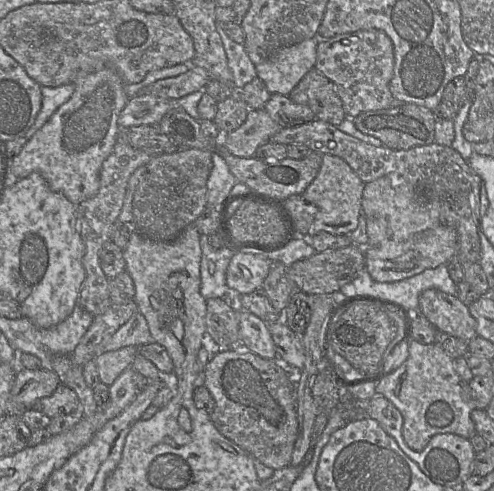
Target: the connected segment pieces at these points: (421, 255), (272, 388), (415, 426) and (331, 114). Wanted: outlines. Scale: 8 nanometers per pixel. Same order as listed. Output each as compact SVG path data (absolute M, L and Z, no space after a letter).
M389 174L365 183L362 209L365 213L368 235L368 243L363 248L365 269L377 282L395 282L412 277L428 268L447 264L455 255L458 241L456 230L447 225L436 205L425 203L423 198L398 174Z
M242 346L221 349L208 361L202 384L215 401L210 417L223 436L269 468L290 465L298 437L297 385L278 359L263 358Z
M412 338L399 344L388 357L385 370L389 374L377 383L377 395L387 398L403 417L402 434L405 443L414 451L421 452L437 434L455 434L470 439L475 433L471 413L476 409L474 393L469 382L464 381L454 369L452 359L437 344L421 344Z
M312 68L290 92L288 97L297 104L307 105L315 118L339 125L346 113L332 81Z

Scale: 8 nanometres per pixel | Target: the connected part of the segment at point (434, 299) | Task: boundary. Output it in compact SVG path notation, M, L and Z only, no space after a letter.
M436 288L424 290L419 296L418 313L436 329L452 336L466 341L477 336L476 320L457 295Z

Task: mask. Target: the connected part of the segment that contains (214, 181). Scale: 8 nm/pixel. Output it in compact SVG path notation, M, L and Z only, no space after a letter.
M212 152L212 169L207 180L207 207L220 207L230 198L233 186L238 182L225 160Z

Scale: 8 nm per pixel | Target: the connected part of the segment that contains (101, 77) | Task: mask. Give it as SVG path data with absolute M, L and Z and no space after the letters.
M110 66L76 80L71 98L26 142L21 152L10 159L11 181L23 179L37 172L53 191L63 194L76 206L94 197L100 188L102 164L112 153L116 143L119 132L118 117L129 100L124 85L118 73Z

